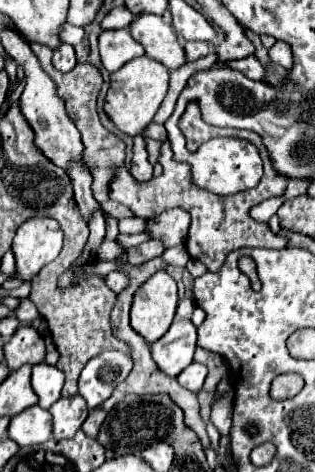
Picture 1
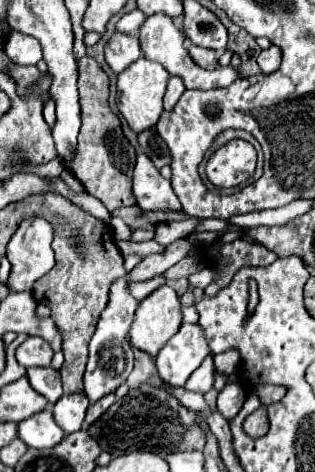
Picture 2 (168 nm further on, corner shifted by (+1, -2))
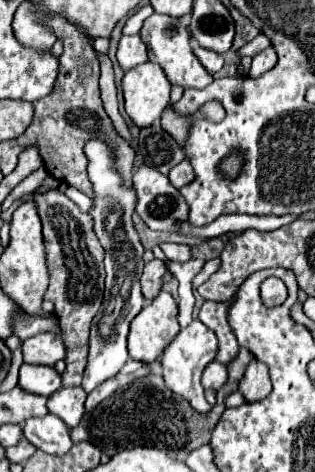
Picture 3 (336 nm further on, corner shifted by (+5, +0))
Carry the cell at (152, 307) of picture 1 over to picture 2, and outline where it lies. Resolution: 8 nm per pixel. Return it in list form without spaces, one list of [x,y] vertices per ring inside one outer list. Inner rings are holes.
[[[162,285],[138,305],[130,327],[130,343],[156,357],[166,341],[178,333],[180,325],[180,299],[168,285]]]

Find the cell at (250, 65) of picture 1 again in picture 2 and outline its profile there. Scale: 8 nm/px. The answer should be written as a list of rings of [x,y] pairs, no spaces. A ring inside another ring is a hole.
[[[152,15],[144,21],[144,25],[140,27],[140,43],[142,43],[142,51],[144,51],[144,57],[148,57],[150,61],[156,61],[160,63],[170,75],[176,75],[184,81],[186,89],[218,89],[218,87],[228,87],[236,77],[236,69],[232,65],[228,67],[218,67],[214,71],[208,71],[208,69],[202,69],[198,67],[192,57],[188,55],[188,49],[184,47],[184,33],[172,23],[172,19],[168,15]]]

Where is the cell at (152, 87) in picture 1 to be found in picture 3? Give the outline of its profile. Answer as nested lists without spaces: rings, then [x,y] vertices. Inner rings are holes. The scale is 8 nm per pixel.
[[[146,61],[124,73],[126,113],[138,127],[152,125],[170,103],[170,81],[160,65]]]

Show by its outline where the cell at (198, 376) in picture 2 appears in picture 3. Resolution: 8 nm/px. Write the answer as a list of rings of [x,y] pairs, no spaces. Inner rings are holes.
[[[218,361],[208,363],[202,373],[202,387],[216,391],[218,387],[224,385],[224,381],[226,381],[226,365],[222,365]]]

